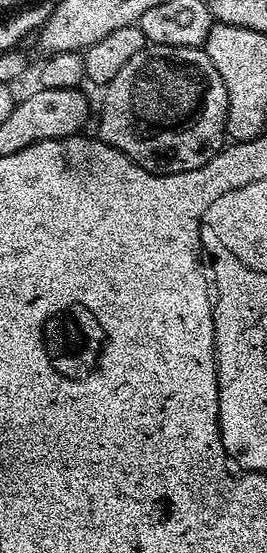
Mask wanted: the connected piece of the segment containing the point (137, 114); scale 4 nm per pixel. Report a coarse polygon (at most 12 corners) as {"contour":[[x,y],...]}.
{"contour":[[148,45],[102,94],[98,137],[151,174],[225,145],[206,49]]}

